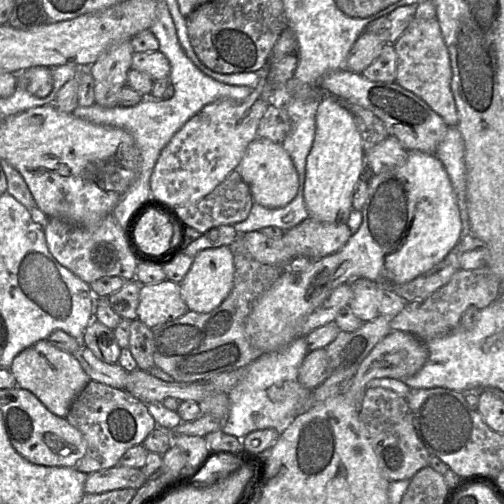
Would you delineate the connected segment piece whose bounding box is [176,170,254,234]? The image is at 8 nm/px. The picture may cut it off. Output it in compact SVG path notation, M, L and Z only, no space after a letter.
M234 170L204 198L192 204L180 205L176 207L176 211L188 227L192 227L204 234L218 226L234 225L244 221L248 217L253 203L249 186L242 179L240 173Z

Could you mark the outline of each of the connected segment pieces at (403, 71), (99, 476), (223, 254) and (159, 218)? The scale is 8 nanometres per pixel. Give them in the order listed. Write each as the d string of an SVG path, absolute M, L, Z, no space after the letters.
M414 17L393 46L397 54L396 83L421 98L449 127L457 127L458 111L451 90L450 56L438 20Z
M114 466L88 474L84 490L86 494L101 494L117 489L139 489L147 481L141 469Z
M229 246L208 248L200 251L179 283L181 297L190 311L208 313L216 309L229 295L234 281L234 258Z
M153 207L139 220L134 236L138 246L147 253L165 251L174 232L174 220L163 210Z

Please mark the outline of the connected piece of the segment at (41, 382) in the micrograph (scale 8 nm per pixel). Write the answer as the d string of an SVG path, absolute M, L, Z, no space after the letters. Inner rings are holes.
M47 339L17 354L9 370L16 379L17 387L33 393L50 412L61 418L66 418L73 401L91 381L71 353L56 347Z

